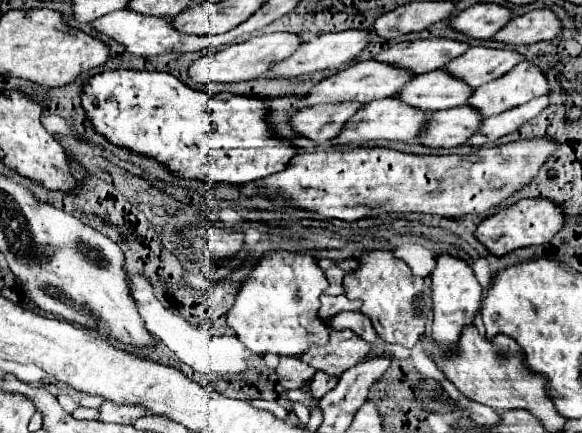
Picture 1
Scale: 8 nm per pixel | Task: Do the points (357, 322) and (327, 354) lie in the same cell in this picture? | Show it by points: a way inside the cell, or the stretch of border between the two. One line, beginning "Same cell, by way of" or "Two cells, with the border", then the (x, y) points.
Two cells, with the border (330, 320), (334, 329), (349, 329), (357, 334), (358, 337), (373, 345)

